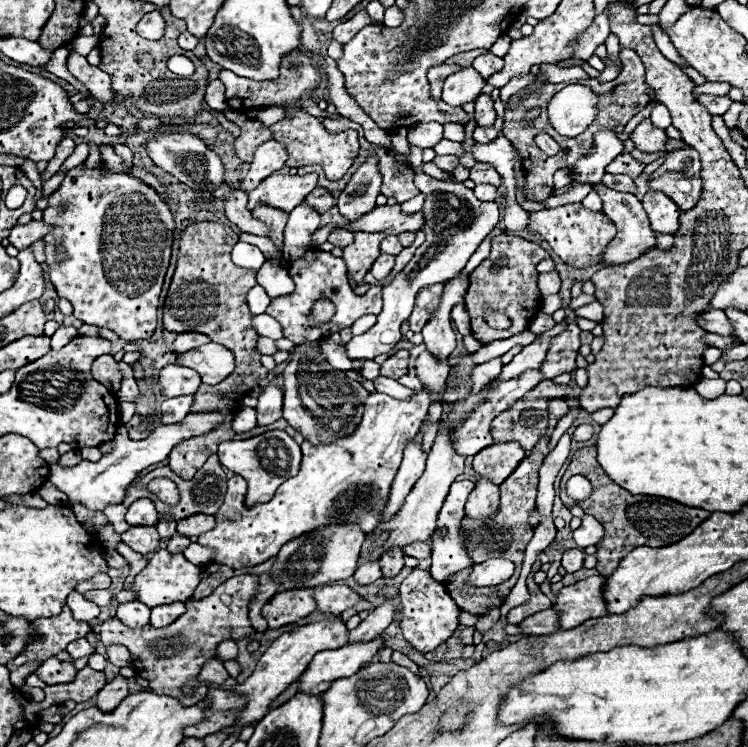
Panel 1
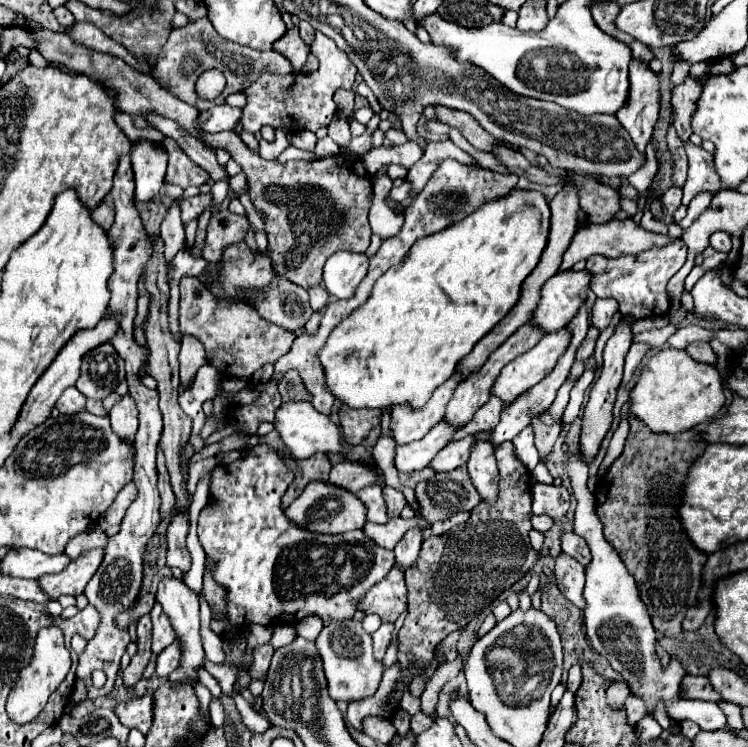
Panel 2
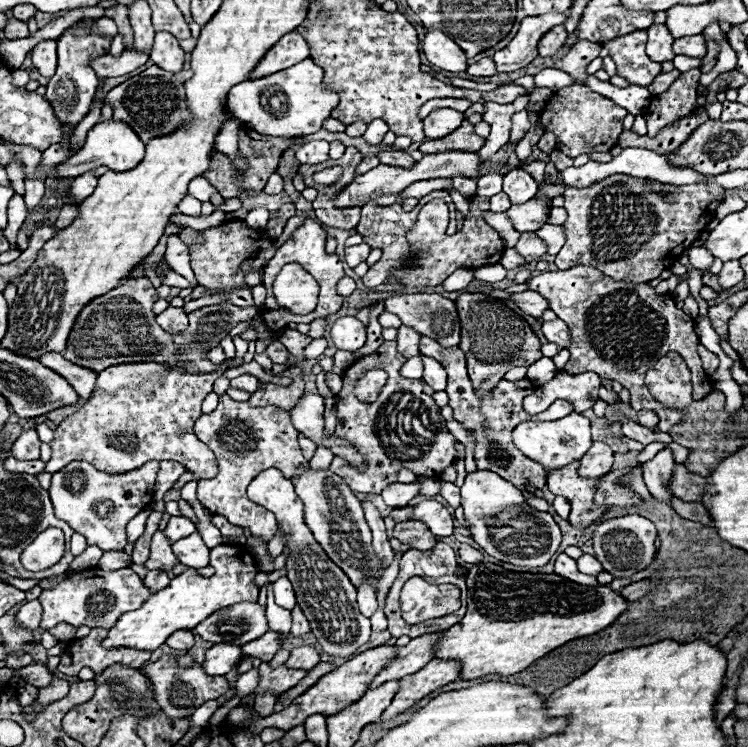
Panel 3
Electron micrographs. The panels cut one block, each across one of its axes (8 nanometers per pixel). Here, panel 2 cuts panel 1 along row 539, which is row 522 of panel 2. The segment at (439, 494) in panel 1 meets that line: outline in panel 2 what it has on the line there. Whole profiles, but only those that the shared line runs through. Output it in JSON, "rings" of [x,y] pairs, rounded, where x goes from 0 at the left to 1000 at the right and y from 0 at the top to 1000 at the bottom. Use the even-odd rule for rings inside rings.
{"rings":[[[553,691],[548,696],[521,693],[516,701],[497,701],[497,699],[487,701],[487,712],[492,712],[492,718],[497,718],[497,723],[503,723],[503,728],[508,728],[519,736],[527,736],[527,731],[535,726],[535,720],[551,707],[559,707],[567,712],[572,707],[572,699],[561,691]]]}

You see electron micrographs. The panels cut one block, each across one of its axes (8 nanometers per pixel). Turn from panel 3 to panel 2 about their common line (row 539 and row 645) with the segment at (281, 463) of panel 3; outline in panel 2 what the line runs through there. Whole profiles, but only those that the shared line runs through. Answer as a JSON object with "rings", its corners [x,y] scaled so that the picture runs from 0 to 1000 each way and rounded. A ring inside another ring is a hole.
{"rings":[[[353,862],[353,865],[340,867],[337,886],[334,886],[334,908],[340,908],[340,910],[353,910],[356,908],[364,876],[366,876],[364,862]]]}

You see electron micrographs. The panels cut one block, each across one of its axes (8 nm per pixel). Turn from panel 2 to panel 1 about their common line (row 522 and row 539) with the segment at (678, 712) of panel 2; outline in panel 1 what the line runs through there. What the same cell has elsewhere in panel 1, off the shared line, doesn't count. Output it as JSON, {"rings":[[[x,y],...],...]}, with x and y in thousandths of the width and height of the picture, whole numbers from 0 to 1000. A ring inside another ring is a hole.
{"rings":[[[781,691],[778,693],[778,704],[767,710],[767,723],[775,734],[799,728],[807,720],[807,704],[794,693],[794,691]]]}

